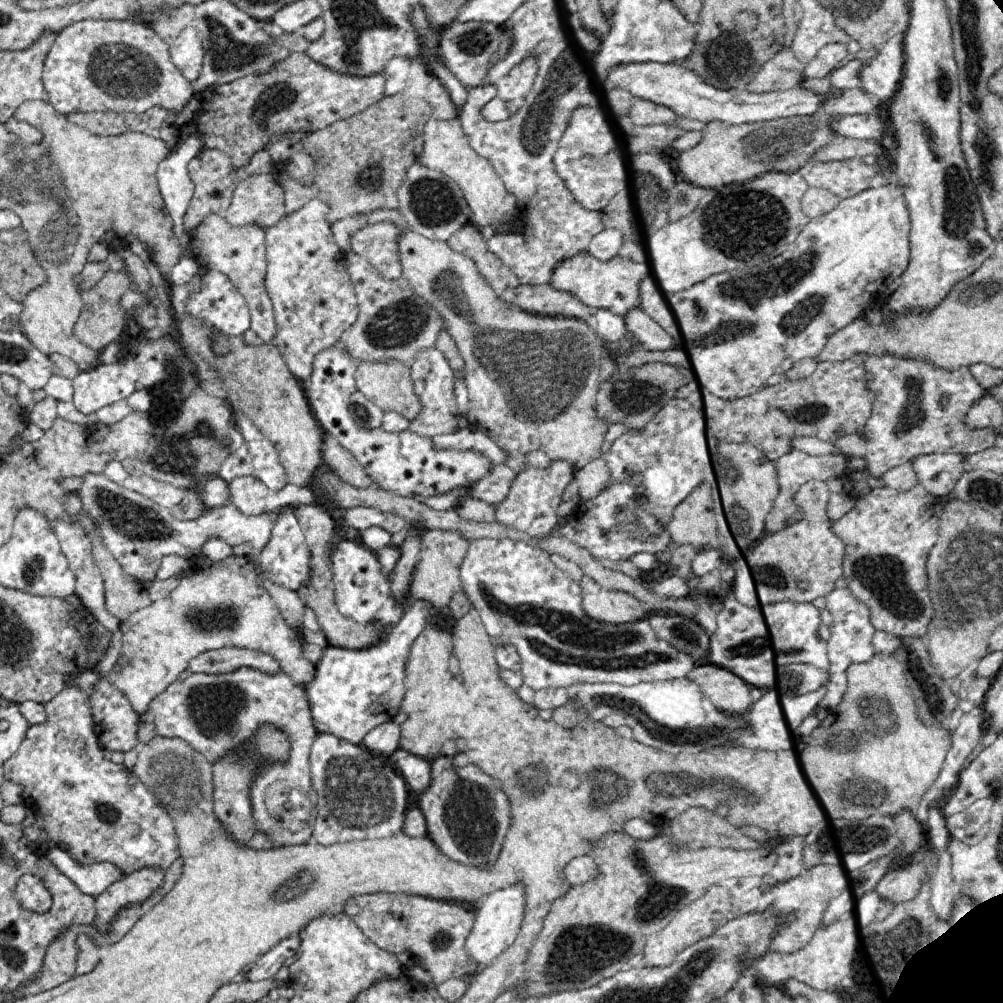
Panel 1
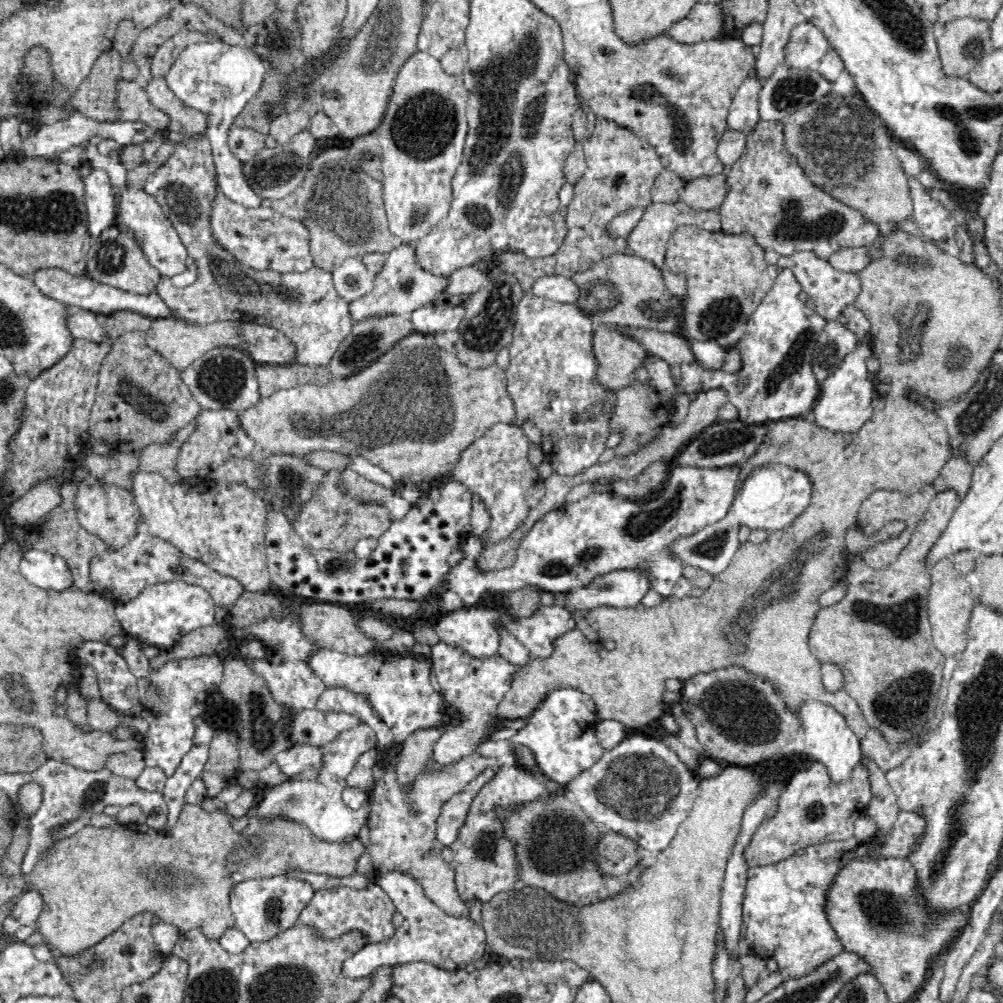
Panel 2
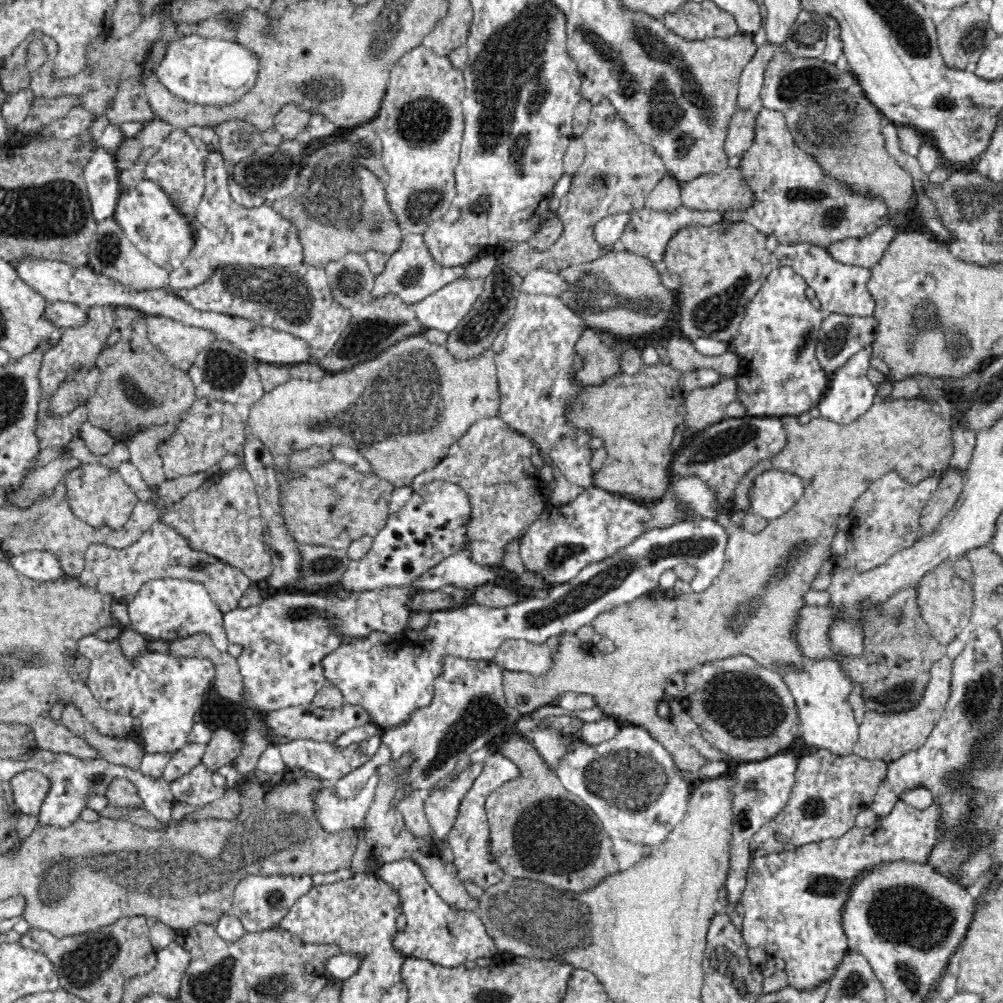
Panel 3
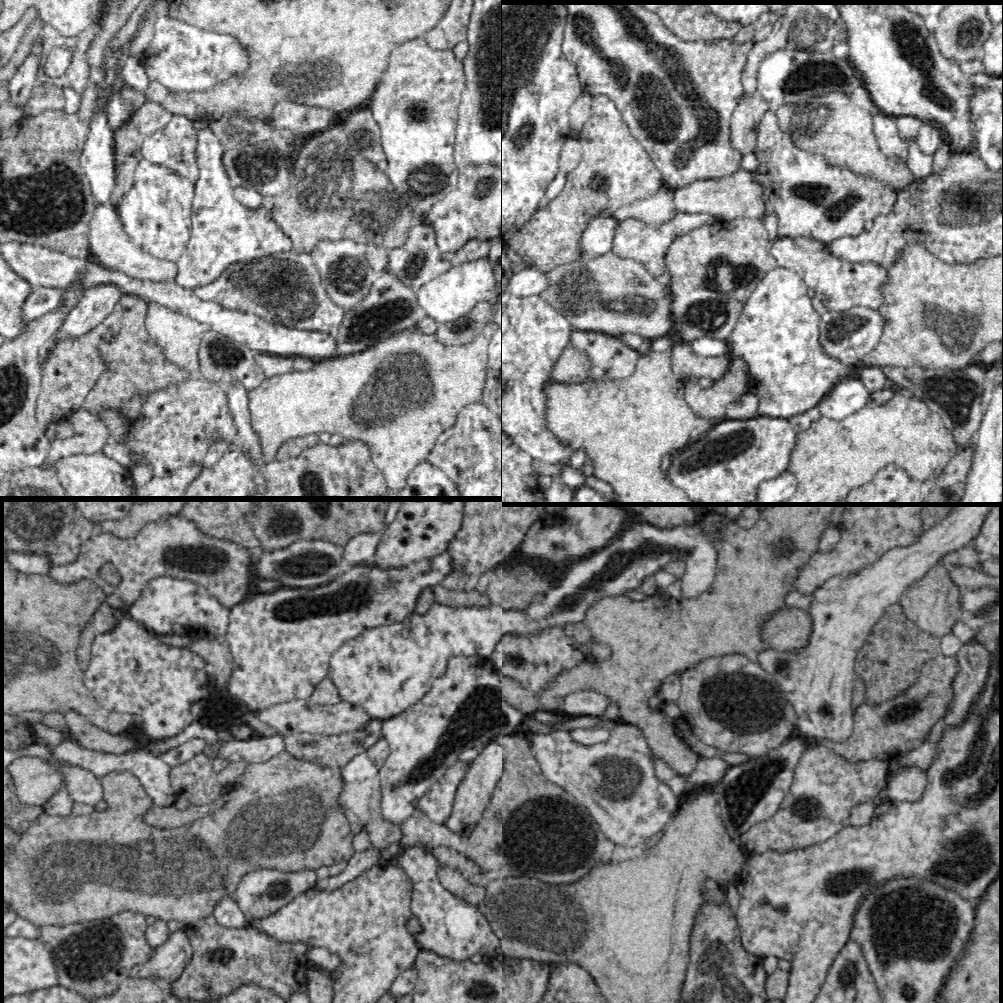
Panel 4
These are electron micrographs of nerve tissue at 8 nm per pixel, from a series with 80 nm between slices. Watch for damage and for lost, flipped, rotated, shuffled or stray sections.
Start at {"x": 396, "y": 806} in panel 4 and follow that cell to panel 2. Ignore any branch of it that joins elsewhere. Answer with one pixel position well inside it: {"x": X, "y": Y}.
{"x": 474, "y": 687}

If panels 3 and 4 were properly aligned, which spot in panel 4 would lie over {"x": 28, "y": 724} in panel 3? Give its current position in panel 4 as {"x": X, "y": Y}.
{"x": 31, "y": 723}

